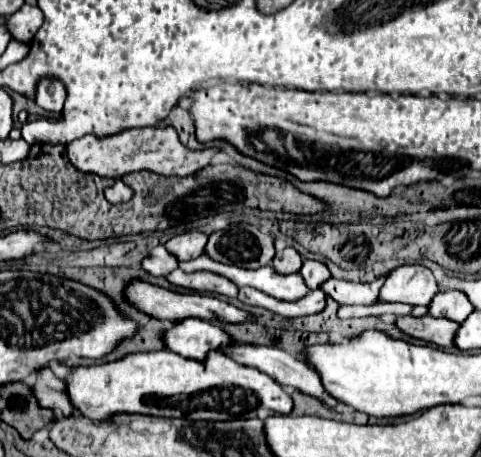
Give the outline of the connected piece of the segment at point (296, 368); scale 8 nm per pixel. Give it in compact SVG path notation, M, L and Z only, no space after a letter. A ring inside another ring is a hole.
M234 343L232 347L226 349L226 355L232 357L236 363L244 363L248 367L256 367L256 369L264 371L266 375L270 375L272 379L276 379L282 387L292 387L292 389L298 389L304 395L310 395L310 397L318 399L320 403L324 403L330 409L336 409L340 405L340 401L332 399L324 391L324 387L320 383L320 377L316 375L316 371L312 371L312 365L306 363L304 359L296 357L296 355L290 355L290 353L286 353L282 349L276 349L276 347L258 347L258 345L244 345L244 343Z

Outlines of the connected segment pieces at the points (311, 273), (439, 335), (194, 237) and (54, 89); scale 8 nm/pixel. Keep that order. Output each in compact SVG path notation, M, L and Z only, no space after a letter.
M304 261L302 263L302 269L300 269L300 275L304 277L304 281L306 281L306 285L310 289L318 289L320 283L330 277L330 271L320 261Z
M424 315L424 317L398 317L396 327L414 339L422 339L438 347L454 347L454 333L458 329L458 323L450 319L436 319L432 315Z
M188 231L172 237L164 247L168 249L170 255L176 255L178 261L190 261L190 259L196 259L200 253L204 253L206 241L208 237L204 233Z
M42 81L36 91L36 105L42 107L44 111L60 113L66 99L64 85L60 81Z

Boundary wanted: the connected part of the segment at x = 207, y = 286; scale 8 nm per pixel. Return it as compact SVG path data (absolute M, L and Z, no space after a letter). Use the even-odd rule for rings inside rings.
M174 269L166 279L176 287L184 287L184 289L192 289L192 291L218 293L224 297L238 295L238 287L234 283L230 283L226 277L220 277L214 273L184 273L180 269Z

